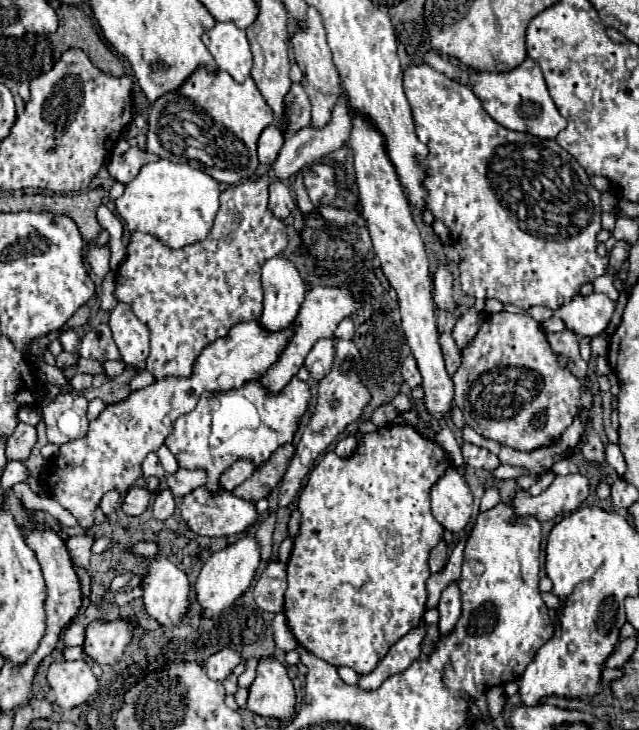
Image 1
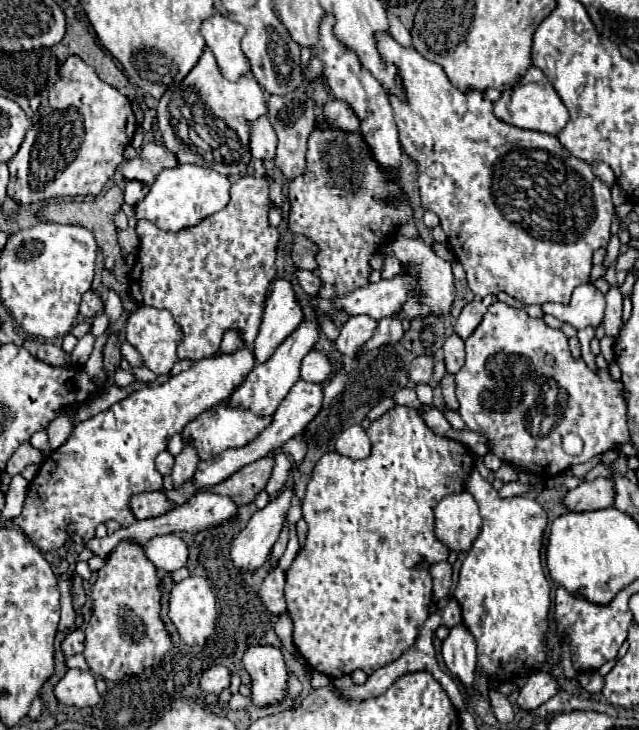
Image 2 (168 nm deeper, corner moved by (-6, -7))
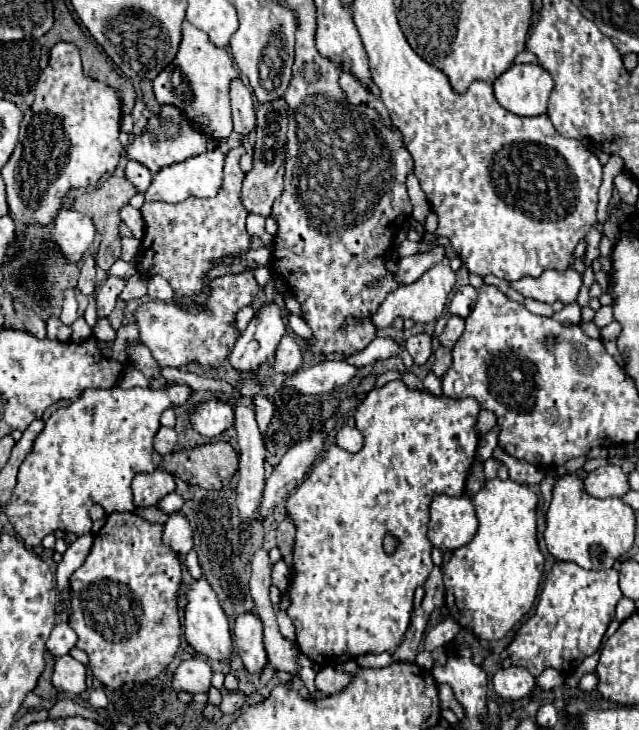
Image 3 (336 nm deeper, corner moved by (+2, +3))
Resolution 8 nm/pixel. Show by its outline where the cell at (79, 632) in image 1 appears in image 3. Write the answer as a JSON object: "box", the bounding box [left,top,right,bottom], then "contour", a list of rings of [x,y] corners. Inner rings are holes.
{"box":[46,623,76,657],"contour":[[[58,623],[54,629],[52,629],[52,635],[50,639],[46,641],[46,649],[54,655],[54,657],[62,657],[66,653],[70,653],[76,645],[76,633],[74,629],[68,625],[68,623]]]}

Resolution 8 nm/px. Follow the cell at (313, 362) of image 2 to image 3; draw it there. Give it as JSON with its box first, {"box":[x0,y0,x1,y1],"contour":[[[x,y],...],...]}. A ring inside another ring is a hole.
{"box":[272,335,302,373],"contour":[[[284,335],[274,353],[274,363],[272,363],[274,371],[294,373],[300,365],[302,365],[302,353],[300,353],[298,343],[290,335]]]}

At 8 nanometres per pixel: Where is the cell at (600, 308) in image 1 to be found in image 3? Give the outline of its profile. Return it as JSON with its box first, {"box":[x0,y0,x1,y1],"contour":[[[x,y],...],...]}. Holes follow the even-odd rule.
{"box":[510,267,582,303],"contour":[[[572,267],[564,271],[546,269],[540,277],[522,277],[518,281],[510,281],[510,287],[536,301],[572,303],[576,301],[582,287],[582,275],[576,273]]]}

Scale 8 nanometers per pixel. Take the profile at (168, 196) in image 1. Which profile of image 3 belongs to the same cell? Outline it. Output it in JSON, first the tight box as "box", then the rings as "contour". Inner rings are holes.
{"box":[146,147,224,203],"contour":[[[216,147],[214,151],[208,151],[208,153],[202,153],[202,155],[196,155],[196,157],[190,157],[188,161],[180,161],[176,165],[170,165],[170,167],[164,167],[158,171],[158,175],[152,179],[152,185],[146,189],[146,201],[164,201],[164,203],[180,203],[184,199],[188,199],[190,195],[194,197],[214,197],[222,185],[222,165],[224,165],[224,153]]]}

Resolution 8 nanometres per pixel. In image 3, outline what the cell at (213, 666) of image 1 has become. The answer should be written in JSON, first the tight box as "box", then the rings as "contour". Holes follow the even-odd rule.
{"box":[172,659,212,693],"contour":[[[188,659],[182,661],[172,677],[172,687],[180,693],[202,693],[210,689],[210,679],[212,679],[212,669],[204,659]]]}

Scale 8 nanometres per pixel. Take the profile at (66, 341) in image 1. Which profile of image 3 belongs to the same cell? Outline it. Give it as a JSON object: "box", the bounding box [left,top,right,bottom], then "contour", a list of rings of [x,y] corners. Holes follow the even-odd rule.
{"box":[72,317,92,341],"contour":[[[78,317],[72,323],[72,339],[74,341],[86,341],[92,335],[92,329],[88,327],[88,323],[84,321],[84,317]]]}

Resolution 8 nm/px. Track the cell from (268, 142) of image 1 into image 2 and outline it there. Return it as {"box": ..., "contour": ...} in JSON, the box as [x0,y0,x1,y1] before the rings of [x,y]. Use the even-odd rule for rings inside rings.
{"box":[250,117,278,161],"contour":[[[266,117],[252,123],[250,151],[252,151],[254,159],[272,161],[276,155],[276,143],[278,143],[278,137],[276,137],[276,133],[274,133],[274,129]]]}

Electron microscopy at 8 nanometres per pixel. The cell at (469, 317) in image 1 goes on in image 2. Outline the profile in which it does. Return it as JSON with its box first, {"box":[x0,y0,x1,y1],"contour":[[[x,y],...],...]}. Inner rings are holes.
{"box":[454,299,486,341],"contour":[[[474,299],[472,303],[468,303],[462,309],[458,321],[454,323],[454,333],[466,341],[472,335],[472,331],[480,325],[480,319],[484,317],[484,311],[486,311],[486,307],[482,305],[480,299]]]}

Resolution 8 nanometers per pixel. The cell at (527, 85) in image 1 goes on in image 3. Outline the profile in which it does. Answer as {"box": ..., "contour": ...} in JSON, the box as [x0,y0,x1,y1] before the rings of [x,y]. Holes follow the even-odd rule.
{"box":[493,63,552,115],"contour":[[[514,63],[493,84],[498,103],[516,115],[540,115],[546,113],[548,97],[552,91],[552,77],[540,65]]]}

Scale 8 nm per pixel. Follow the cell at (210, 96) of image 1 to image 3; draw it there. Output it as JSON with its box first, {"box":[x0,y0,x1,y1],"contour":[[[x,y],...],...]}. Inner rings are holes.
{"box":[152,21,238,141],"contour":[[[184,21],[182,41],[176,59],[152,83],[156,101],[160,105],[172,103],[180,107],[186,113],[186,117],[196,123],[198,129],[204,129],[204,133],[220,141],[232,133],[232,115],[228,101],[228,85],[232,77],[238,77],[238,71],[234,69],[234,61],[226,53],[226,49],[216,47],[204,31]]]}

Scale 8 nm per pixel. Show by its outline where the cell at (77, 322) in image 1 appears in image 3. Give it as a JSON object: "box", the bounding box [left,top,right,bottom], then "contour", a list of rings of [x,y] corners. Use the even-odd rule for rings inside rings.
{"box":[78,253,96,295],"contour":[[[86,253],[82,259],[82,269],[80,269],[80,277],[78,277],[78,289],[84,295],[92,295],[94,279],[96,279],[96,261],[94,261],[92,253]]]}

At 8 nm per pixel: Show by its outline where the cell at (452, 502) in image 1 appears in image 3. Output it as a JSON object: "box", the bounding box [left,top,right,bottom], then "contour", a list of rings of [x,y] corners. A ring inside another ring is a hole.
{"box":[428,495,478,551],"contour":[[[438,495],[430,505],[428,539],[440,551],[454,551],[472,541],[478,519],[472,501],[462,497]]]}

